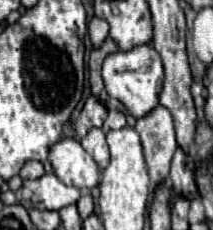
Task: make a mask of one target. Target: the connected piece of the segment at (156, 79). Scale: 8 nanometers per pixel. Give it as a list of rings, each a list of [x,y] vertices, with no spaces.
[[[151,44],[135,46],[133,50],[117,50],[109,54],[103,62],[103,80],[105,90],[111,98],[117,98],[125,104],[125,108],[135,116],[141,118],[151,112],[159,104],[159,88],[163,86],[163,64],[161,56]]]

